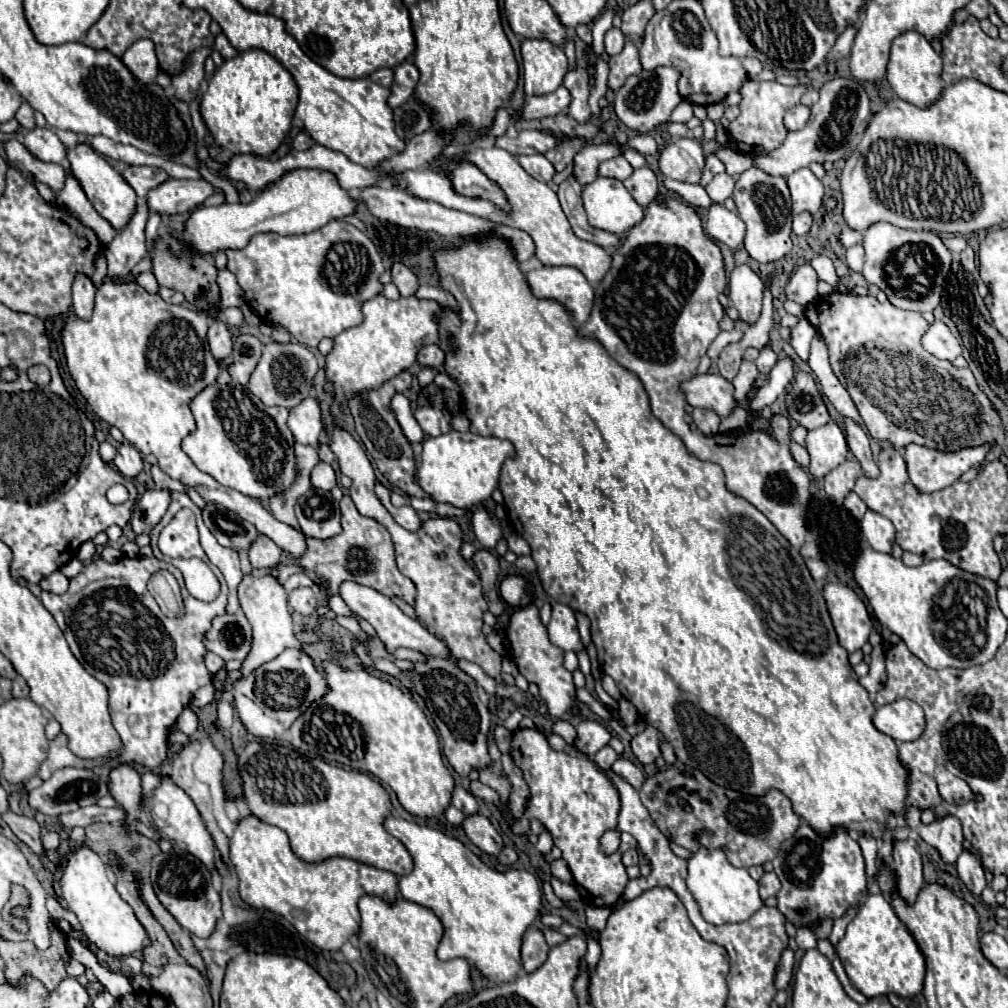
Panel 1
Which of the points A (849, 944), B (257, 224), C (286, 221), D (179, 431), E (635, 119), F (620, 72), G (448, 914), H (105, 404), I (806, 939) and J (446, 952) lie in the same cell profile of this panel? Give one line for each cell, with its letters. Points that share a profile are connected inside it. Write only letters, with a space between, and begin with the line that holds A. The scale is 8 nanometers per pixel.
A
B C
D H
E
F
G J
I

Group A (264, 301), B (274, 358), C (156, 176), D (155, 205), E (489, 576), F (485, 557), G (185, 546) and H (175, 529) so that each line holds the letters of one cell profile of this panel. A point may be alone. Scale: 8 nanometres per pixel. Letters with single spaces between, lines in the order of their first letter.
A
B
C
D
E F
G H

